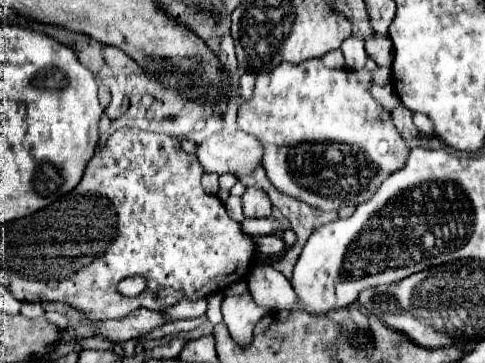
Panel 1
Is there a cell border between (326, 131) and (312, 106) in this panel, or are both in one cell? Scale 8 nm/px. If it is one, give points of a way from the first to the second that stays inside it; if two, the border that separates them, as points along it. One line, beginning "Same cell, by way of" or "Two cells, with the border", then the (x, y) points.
Same cell, by way of (309, 120)

